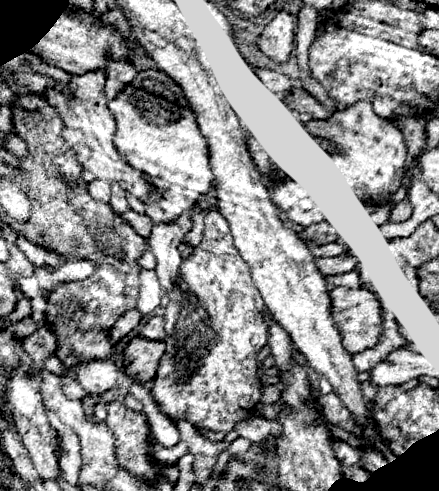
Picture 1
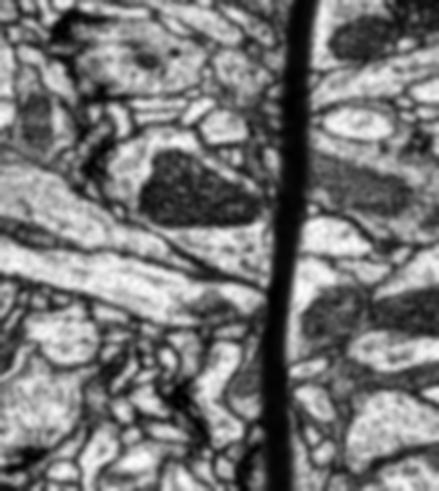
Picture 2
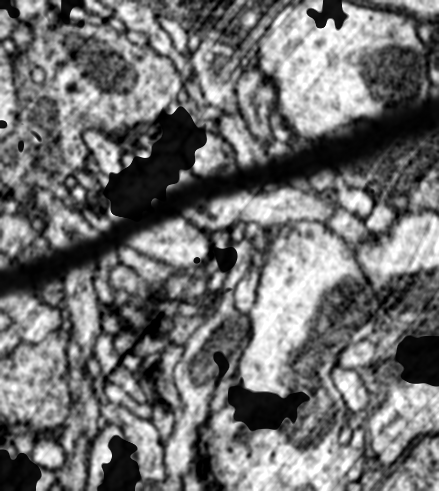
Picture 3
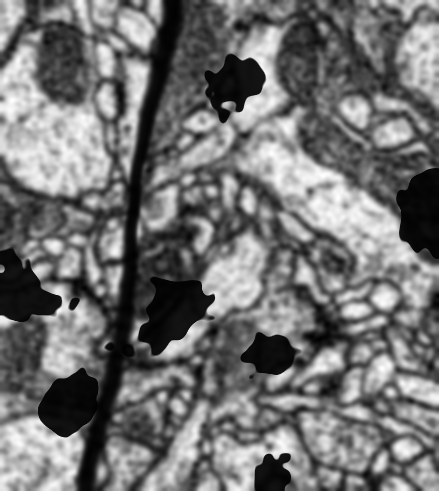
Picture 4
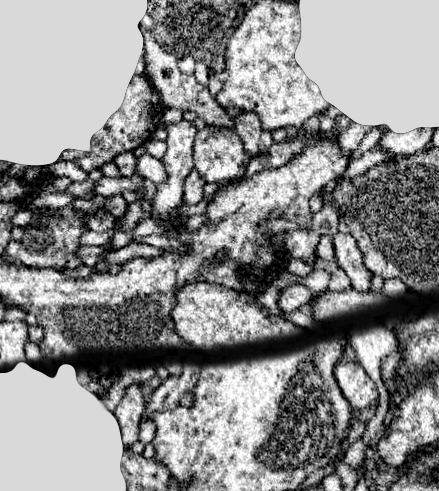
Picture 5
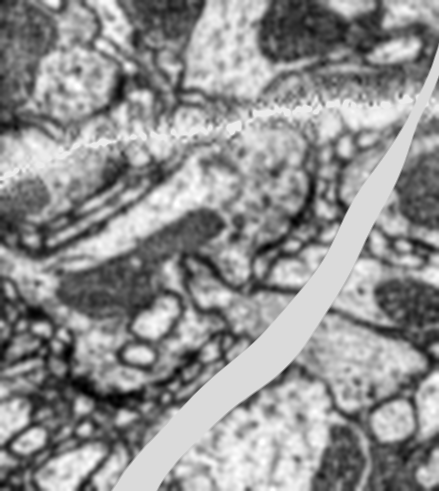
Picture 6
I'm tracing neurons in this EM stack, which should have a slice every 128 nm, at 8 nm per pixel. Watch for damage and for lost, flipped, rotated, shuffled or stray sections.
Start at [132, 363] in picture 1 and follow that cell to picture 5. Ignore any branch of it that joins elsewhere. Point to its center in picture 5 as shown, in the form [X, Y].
[220, 157]

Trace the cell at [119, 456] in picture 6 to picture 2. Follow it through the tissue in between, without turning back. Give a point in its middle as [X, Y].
[149, 402]

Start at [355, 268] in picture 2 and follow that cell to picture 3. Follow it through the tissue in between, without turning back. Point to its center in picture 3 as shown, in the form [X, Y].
[350, 230]

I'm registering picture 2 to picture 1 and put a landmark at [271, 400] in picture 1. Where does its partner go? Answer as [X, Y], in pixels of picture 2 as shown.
[78, 201]

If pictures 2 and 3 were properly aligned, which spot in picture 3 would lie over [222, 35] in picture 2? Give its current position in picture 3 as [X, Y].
[189, 53]

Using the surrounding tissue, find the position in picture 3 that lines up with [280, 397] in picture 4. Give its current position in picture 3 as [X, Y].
[69, 313]

